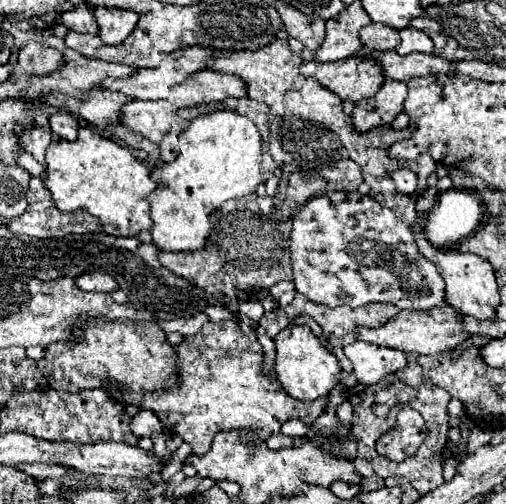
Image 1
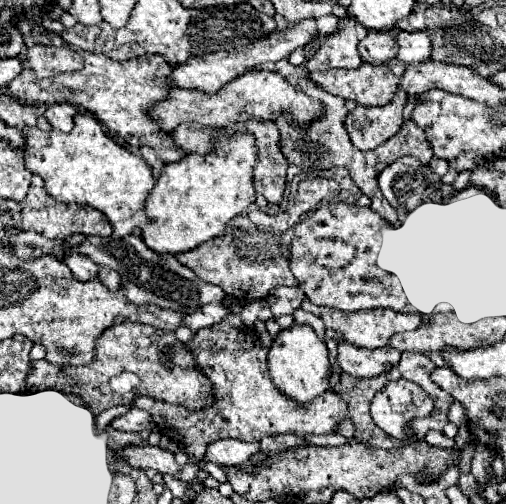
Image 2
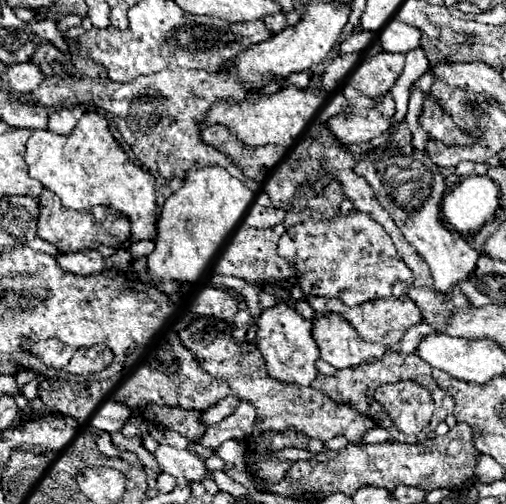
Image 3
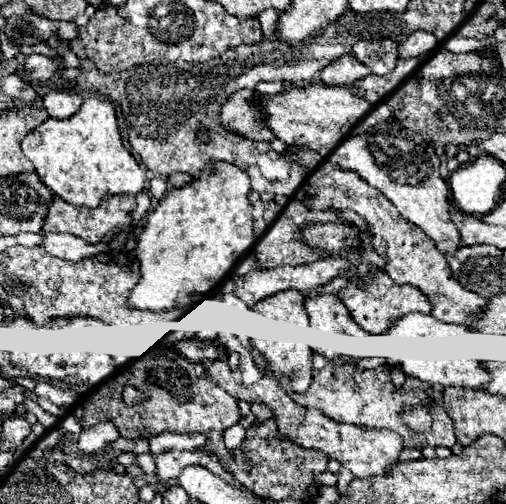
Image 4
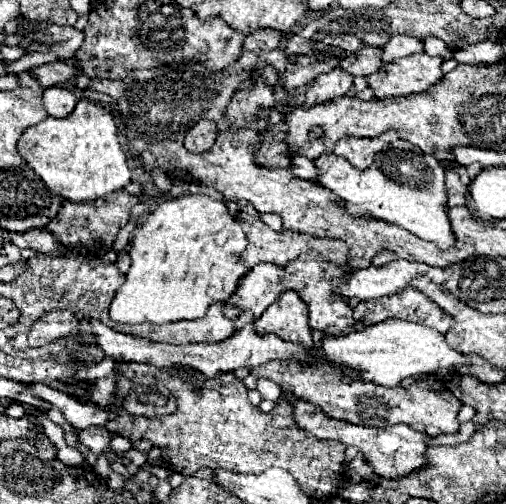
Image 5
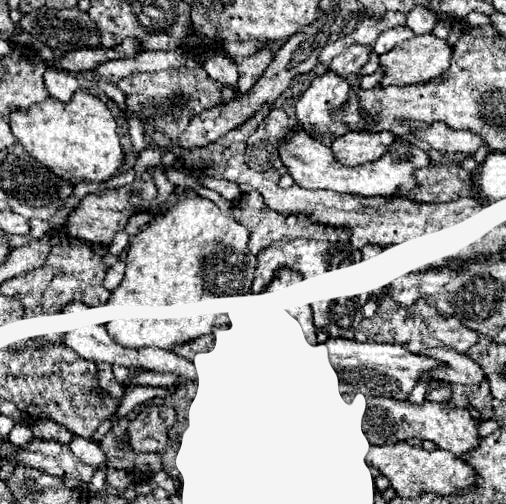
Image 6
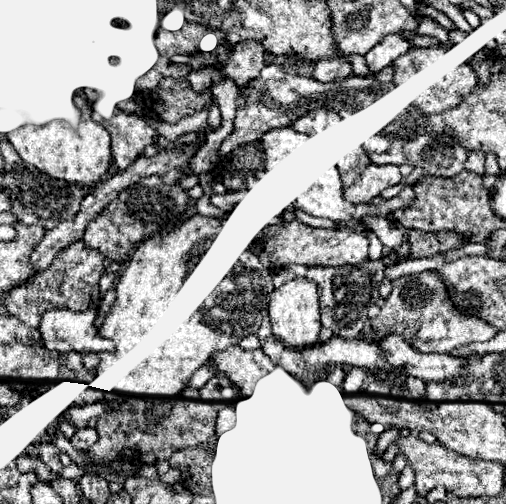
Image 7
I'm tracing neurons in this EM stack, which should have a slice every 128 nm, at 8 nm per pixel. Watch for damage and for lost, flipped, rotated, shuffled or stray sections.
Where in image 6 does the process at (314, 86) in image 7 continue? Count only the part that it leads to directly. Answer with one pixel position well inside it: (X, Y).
(440, 138)

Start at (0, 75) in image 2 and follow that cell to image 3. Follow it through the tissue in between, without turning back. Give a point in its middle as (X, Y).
(22, 77)

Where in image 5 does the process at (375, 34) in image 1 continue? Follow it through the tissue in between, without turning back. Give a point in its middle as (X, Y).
(369, 59)

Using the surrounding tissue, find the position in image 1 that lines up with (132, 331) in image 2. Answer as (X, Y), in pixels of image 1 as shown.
(134, 337)

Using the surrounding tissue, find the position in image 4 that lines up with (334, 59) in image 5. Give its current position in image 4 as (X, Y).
(343, 58)

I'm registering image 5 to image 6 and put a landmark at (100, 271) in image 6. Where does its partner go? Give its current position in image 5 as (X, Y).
(102, 277)

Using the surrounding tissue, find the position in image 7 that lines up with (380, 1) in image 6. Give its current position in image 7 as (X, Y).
(379, 10)

